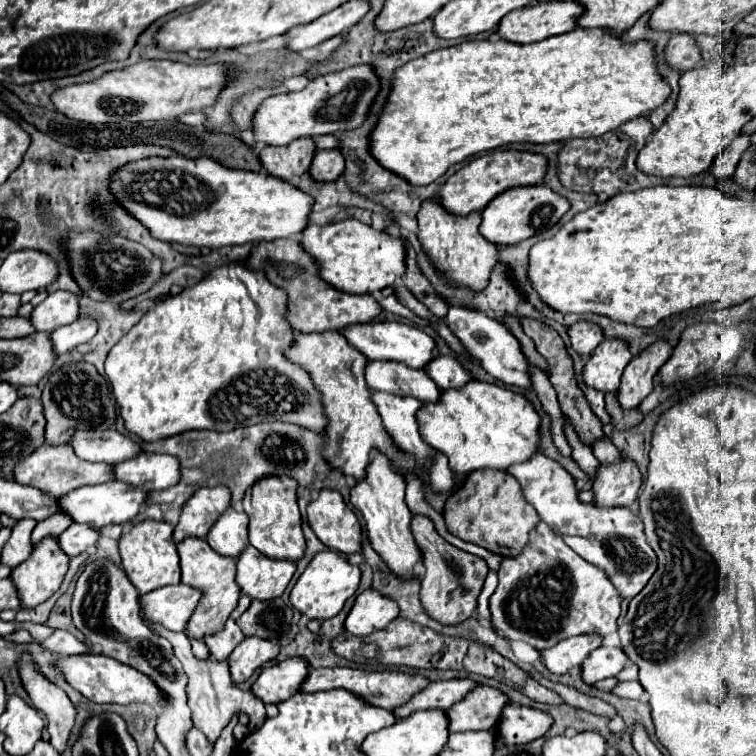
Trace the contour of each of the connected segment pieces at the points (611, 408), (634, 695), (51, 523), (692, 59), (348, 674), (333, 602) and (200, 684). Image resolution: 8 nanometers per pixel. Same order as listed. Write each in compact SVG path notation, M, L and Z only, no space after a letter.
M607 393L605 401L607 401L607 411L613 417L617 429L629 429L643 419L643 413L637 407L635 409L623 409L621 407L617 403L617 393Z
M627 681L627 683L619 683L613 689L613 693L619 695L619 697L627 697L627 699L641 699L645 691L643 691L643 687L637 681Z
M57 513L55 517L49 517L49 519L43 519L41 523L37 523L37 527L33 529L31 539L33 539L33 543L37 543L37 541L41 541L41 539L47 537L47 535L59 535L59 533L61 533L65 527L69 527L71 523L73 523L71 515Z
M673 33L673 37L667 43L667 49L665 49L665 59L671 67L675 67L683 73L683 71L693 69L703 57L701 57L701 49L693 35Z
M321 667L311 669L307 679L301 685L301 691L313 693L313 691L329 691L329 689L351 689L353 693L361 695L367 703L385 707L385 709L397 709L399 705L405 705L413 693L419 693L423 687L427 687L431 681L423 675L415 673L403 673L403 671L363 671L363 669L351 669L351 667Z
M321 551L311 559L303 575L297 579L291 591L291 605L307 619L325 621L335 617L343 609L345 601L357 591L357 587L359 587L359 567L347 563L341 553Z
M149 625L155 633L159 633L161 637L169 639L169 643L173 645L173 651L177 655L177 659L183 663L183 669L187 673L187 703L193 711L193 727L197 727L199 731L203 731L203 735L207 737L207 741L215 743L221 735L221 731L227 727L229 719L241 711L249 715L248 728L251 732L255 731L265 723L267 719L267 711L265 711L265 703L259 701L253 693L241 691L233 685L231 675L229 675L229 665L227 663L215 663L215 661L201 661L191 653L191 643L185 637L185 633L171 633L167 629L163 629L161 625Z

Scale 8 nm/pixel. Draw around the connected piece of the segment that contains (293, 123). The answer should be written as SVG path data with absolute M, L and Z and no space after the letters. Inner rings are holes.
M355 65L351 69L341 69L339 73L315 77L297 93L283 93L263 101L253 119L255 141L263 141L265 145L287 145L299 137L357 129L367 119L379 91L381 81L375 77L375 69L371 69L371 65Z

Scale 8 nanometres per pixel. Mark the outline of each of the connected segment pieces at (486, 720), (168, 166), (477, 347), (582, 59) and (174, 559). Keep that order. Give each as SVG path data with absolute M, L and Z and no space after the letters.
M479 685L463 701L447 711L449 731L495 729L495 725L499 723L499 713L507 703L509 699L503 691Z
M151 157L141 159L137 163L129 163L115 173L111 191L133 217L147 225L155 239L195 247L225 247L243 245L249 241L273 241L291 235L297 237L299 233L303 233L303 227L307 227L309 213L315 203L309 193L279 177L261 177L261 173L253 171L225 169L211 159L187 157Z
M451 305L447 313L447 325L451 333L459 337L465 353L477 359L489 375L493 375L495 379L507 385L531 389L531 381L527 373L527 359L523 353L519 353L519 341L511 335L509 329L503 329L499 321L491 321L491 317L483 317L483 313L475 313L473 309L467 309L467 305Z
M577 27L529 45L503 39L463 41L447 49L431 51L395 71L389 103L371 133L371 153L385 169L413 185L427 185L451 165L509 143L553 143L573 137L599 137L627 121L649 115L669 95L669 83L657 73L655 43L623 43L609 29Z
M145 519L129 533L123 533L119 539L119 553L121 553L121 565L131 579L131 583L139 589L141 595L165 587L165 585L177 585L181 579L179 571L179 555L175 549L173 541L173 527L165 521L155 521L155 519Z

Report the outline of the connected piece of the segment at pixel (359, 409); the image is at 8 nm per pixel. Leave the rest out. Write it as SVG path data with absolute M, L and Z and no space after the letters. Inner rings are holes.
M327 331L327 333L295 333L295 345L287 351L289 361L305 367L311 373L313 383L323 395L323 405L325 413L329 417L329 425L325 431L325 449L323 457L329 461L331 467L343 471L349 477L363 479L365 477L365 467L369 463L369 451L375 447L381 453L385 453L393 467L403 473L403 471L413 471L417 473L419 469L415 459L403 453L391 437L385 433L379 413L375 405L369 399L369 389L363 377L363 369L367 365L367 357L361 355L353 345L347 343L347 339L339 331Z

